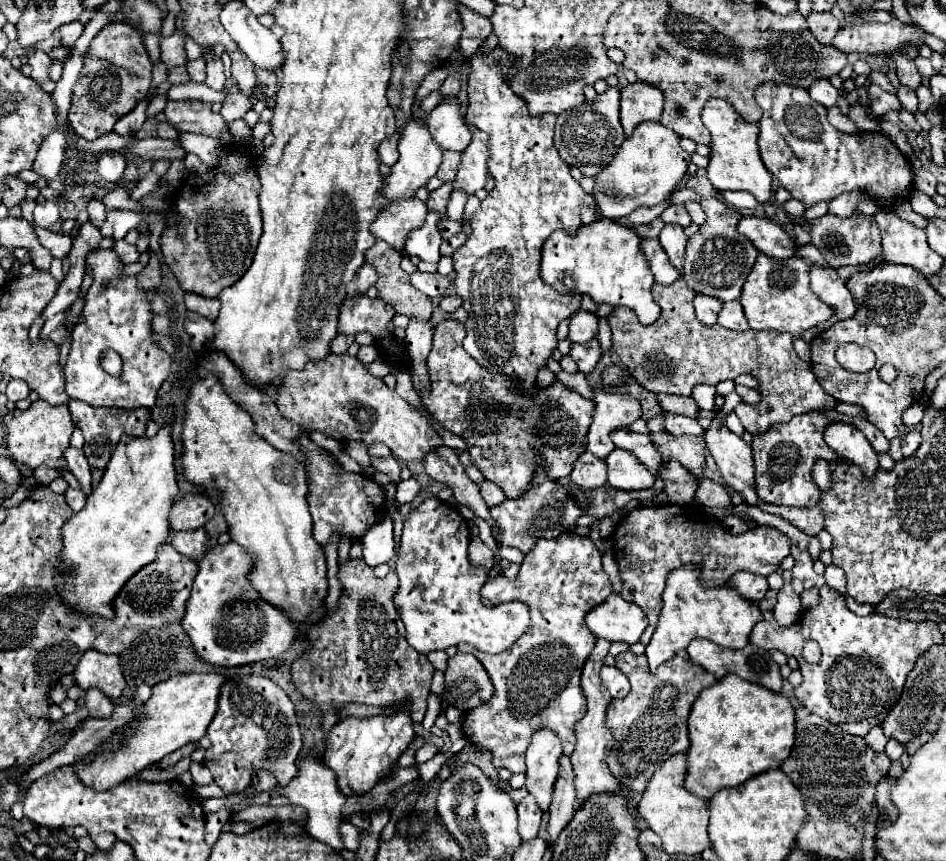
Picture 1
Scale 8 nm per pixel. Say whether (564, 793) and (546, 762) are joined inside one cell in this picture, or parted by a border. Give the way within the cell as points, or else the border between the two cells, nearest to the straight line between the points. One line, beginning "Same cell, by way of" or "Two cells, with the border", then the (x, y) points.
Two cells, with the border (548, 812), (550, 806), (552, 805), (554, 786), (556, 785), (556, 780), (559, 772), (558, 760), (564, 755)

